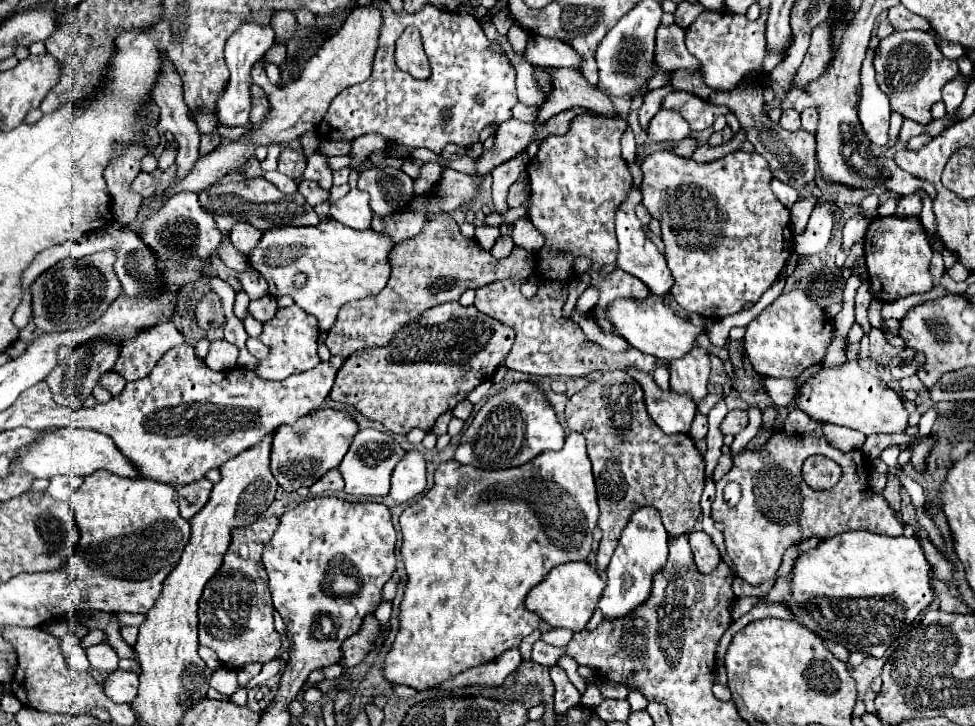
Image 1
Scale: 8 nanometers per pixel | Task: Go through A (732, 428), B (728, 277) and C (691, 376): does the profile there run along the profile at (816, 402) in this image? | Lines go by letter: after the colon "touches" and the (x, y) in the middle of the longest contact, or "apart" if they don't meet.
A: apart
B: apart
C: apart

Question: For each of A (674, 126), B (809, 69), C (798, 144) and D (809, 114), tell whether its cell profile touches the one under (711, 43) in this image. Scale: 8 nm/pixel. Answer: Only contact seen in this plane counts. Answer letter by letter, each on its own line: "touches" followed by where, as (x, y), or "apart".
A: apart
B: apart
C: touches (715, 88)
D: apart

